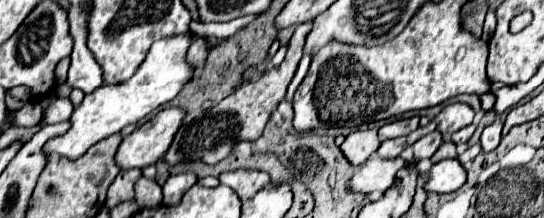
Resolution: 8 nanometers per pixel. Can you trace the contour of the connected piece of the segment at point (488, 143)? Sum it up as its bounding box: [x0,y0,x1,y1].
[480,121,502,153]

